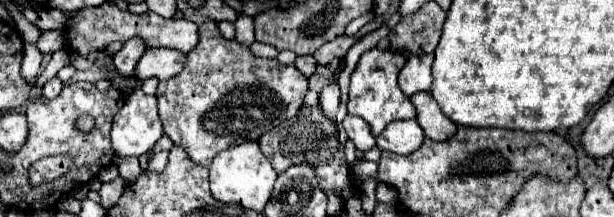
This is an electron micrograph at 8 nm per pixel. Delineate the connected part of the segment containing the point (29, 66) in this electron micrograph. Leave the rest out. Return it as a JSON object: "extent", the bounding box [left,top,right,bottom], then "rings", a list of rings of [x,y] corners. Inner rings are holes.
{"extent":[21,45,43,85],"rings":[[[25,45],[21,75],[23,75],[31,85],[35,85],[35,79],[37,79],[39,67],[41,67],[41,61],[43,61],[43,53],[41,53],[35,45]]]}

